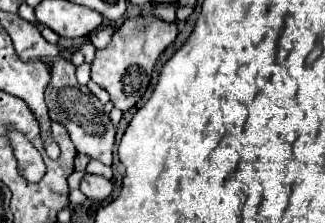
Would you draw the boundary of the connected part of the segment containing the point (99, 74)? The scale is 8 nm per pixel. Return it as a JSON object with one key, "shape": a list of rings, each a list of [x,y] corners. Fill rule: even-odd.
{"shape":[[[131,16],[117,28],[109,46],[95,52],[95,60],[91,62],[91,80],[109,92],[111,104],[117,110],[127,112],[145,94],[151,82],[151,72],[153,72],[157,58],[175,38],[177,38],[175,22],[167,22],[157,16],[155,18],[153,16],[147,16],[147,18]]]}

